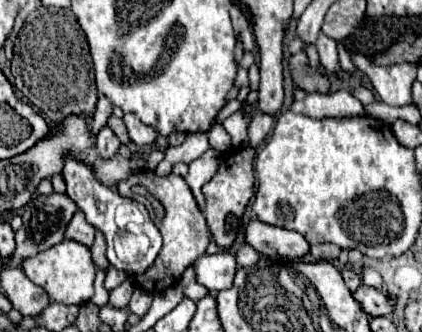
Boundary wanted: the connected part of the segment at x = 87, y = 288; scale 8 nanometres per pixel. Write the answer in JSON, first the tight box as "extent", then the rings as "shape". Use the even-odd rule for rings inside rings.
{"extent":[23,241,95,305],"shape":[[[61,241],[53,245],[53,249],[47,249],[45,253],[39,253],[37,257],[31,257],[23,263],[25,275],[41,285],[51,301],[65,303],[65,305],[83,305],[93,295],[93,281],[95,281],[95,265],[91,261],[89,247],[77,243],[77,241]]]}

